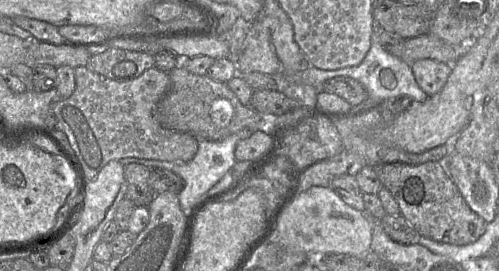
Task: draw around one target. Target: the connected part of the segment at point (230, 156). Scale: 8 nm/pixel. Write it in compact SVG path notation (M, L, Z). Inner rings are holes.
M242 129L235 134L230 135L224 140L218 141L208 141L208 140L199 140L198 149L194 158L189 162L184 162L182 160L175 161L160 161L152 159L139 159L135 157L128 157L122 159L121 162L124 165L130 163L141 164L148 168L161 168L174 172L182 180L182 188L177 193L179 198L179 203L184 212L187 212L195 202L200 199L206 198L213 194L206 195L203 197L209 189L211 189L220 179L227 174L232 167L237 162L234 152L236 145L239 141L244 138L248 138L255 131L254 129Z

